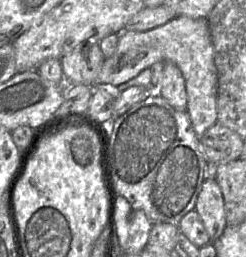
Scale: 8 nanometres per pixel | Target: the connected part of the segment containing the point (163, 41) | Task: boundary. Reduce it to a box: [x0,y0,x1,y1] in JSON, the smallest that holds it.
[95,16,218,136]

